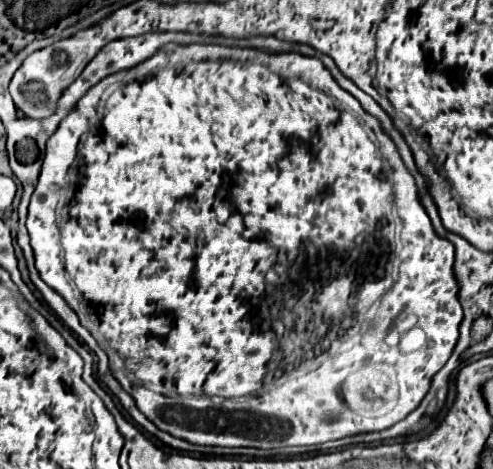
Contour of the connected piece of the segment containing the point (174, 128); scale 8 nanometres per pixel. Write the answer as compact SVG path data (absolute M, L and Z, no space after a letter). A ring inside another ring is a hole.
M167 43L143 63L101 79L79 99L75 109L69 111L69 115L59 123L57 131L49 137L39 183L31 197L26 220L35 253L35 267L41 279L77 313L81 325L93 331L100 347L107 347L105 351L111 359L109 367L113 377L135 399L139 411L173 437L195 445L277 449L289 445L319 445L359 433L383 431L405 419L423 401L431 379L451 357L459 341L459 325L463 321L463 309L457 297L459 285L453 271L455 247L451 241L435 233L421 203L415 179L401 163L403 159L399 151L385 135L379 121L365 113L359 101L337 85L319 59L299 53L271 53L265 49ZM105 89L115 91L103 105L99 105ZM393 210L398 217L396 225ZM333 251L339 255L339 273L331 273L331 291L319 291L321 269L313 265L313 257L317 253L321 257L323 253L329 259L335 259ZM357 263L369 265L365 267ZM269 367L275 373L283 373L283 369L285 372L280 377L275 375L271 381L271 391L263 392L263 379L267 377ZM349 378L351 385L345 385Z

